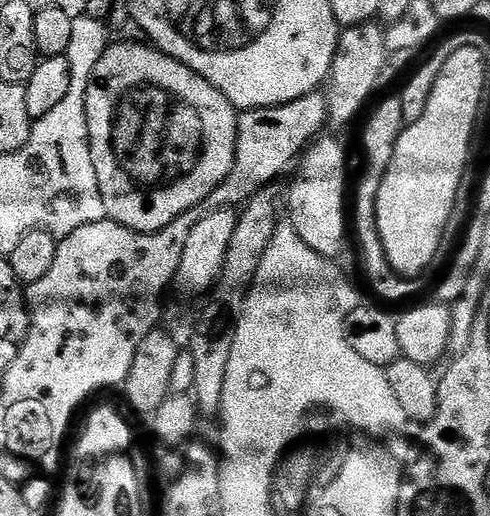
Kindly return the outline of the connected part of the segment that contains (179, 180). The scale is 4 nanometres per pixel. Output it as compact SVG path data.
M124 40L121 44L109 43L102 58L98 58L98 62L92 68L92 77L88 80L88 88L84 92L86 126L90 138L90 158L94 162L94 174L98 178L98 190L102 194L102 202L108 211L107 219L135 232L157 232L170 226L170 222L174 222L174 218L178 218L184 212L188 212L192 208L200 208L207 201L208 195L224 181L226 174L234 166L238 112L218 89L210 86L210 82L206 82L206 78L202 78L182 62L170 58L151 43L143 43L135 44L132 40Z

